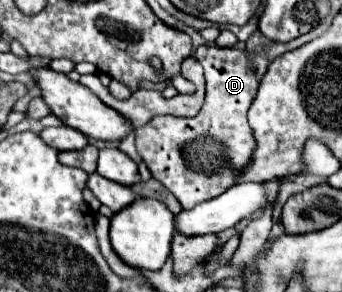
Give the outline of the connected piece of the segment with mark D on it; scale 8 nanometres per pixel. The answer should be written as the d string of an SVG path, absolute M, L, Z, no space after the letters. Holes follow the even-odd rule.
M203 45L195 51L195 57L201 61L207 81L201 111L195 117L153 117L147 125L135 129L137 153L145 161L151 175L179 199L183 209L191 209L193 205L209 201L229 189L233 185L233 177L237 177L237 173L241 173L241 169L245 169L245 165L249 165L253 159L253 149L257 143L253 141L253 133L247 123L247 111L259 87L259 77L249 59L253 55L245 49L219 49L213 45ZM205 135L217 141L209 141ZM191 141L193 145L187 145ZM183 149L185 159L193 157L197 169L183 159Z

